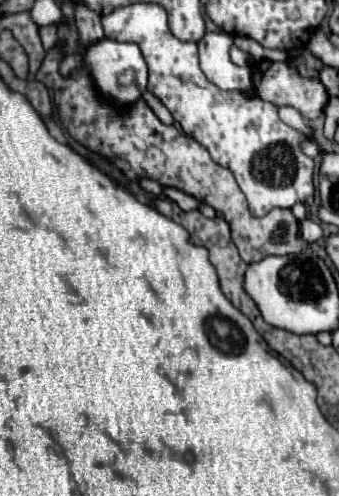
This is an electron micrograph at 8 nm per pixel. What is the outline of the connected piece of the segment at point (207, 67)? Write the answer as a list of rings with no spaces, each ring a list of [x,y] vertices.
[[[205,33],[199,45],[199,61],[201,69],[211,83],[221,89],[251,89],[251,69],[239,67],[229,59],[229,47],[233,45],[233,37],[227,33]]]

